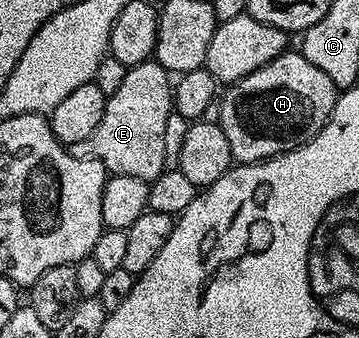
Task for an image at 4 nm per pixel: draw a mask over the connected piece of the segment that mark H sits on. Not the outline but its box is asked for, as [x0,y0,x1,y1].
[220,50,339,164]

